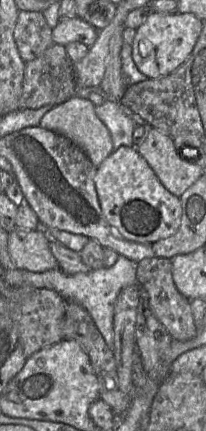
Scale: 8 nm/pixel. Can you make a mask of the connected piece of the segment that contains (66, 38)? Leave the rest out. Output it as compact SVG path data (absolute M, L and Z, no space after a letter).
M81 18L61 19L52 29L55 44L66 46L70 42L80 42L91 47L97 40L98 30Z

